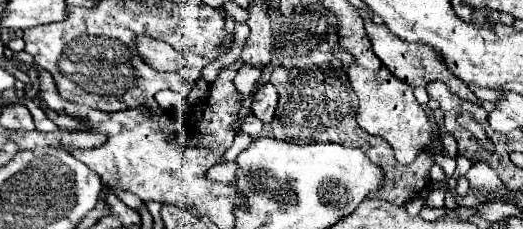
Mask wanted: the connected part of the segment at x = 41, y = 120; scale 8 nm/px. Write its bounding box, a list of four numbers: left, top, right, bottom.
[16,93,59,132]

